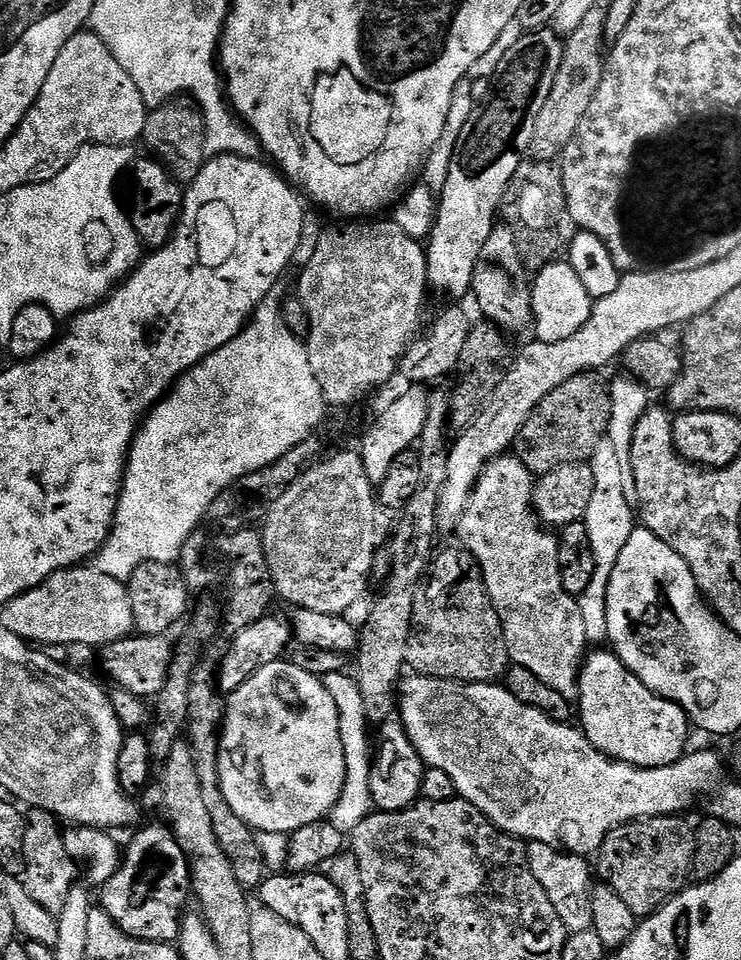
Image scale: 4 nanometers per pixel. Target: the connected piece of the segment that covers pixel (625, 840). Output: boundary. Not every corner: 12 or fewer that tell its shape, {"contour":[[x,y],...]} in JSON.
{"contour":[[684,818],[635,820],[600,847],[598,876],[647,918],[693,875]]}

